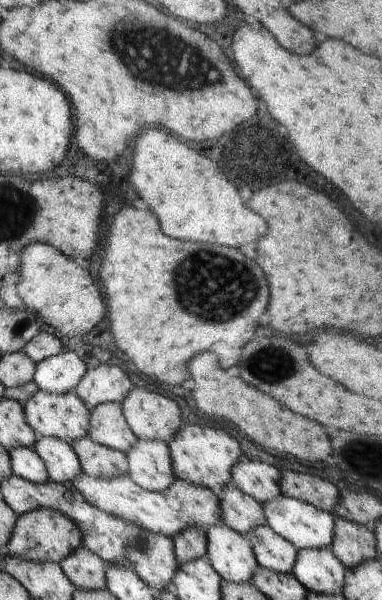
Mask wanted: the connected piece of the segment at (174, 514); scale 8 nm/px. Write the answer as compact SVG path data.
M82 472L70 484L84 501L94 505L112 515L119 517L124 521L130 521L132 525L138 525L140 529L152 533L160 533L164 537L173 539L176 533L190 529L190 527L202 527L206 532L209 527L222 523L220 519L220 499L208 488L200 487L180 478L174 479L168 489L160 492L148 491L136 485L128 475L120 475L110 479L102 477L90 477Z

